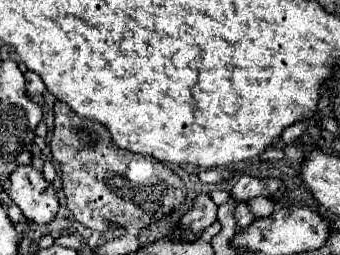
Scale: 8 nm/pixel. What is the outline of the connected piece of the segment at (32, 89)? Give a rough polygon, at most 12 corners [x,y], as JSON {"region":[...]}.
{"region":[[25,70],[29,96],[45,92],[45,84],[35,72]]}

